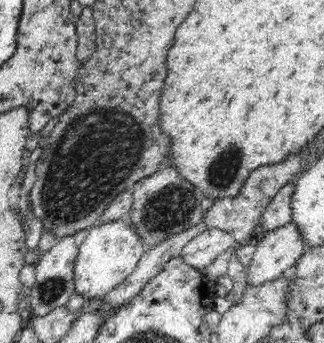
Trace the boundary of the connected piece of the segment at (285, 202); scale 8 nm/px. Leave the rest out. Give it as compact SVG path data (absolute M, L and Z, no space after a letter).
M295 181L288 182L277 190L273 201L265 207L265 211L261 215L261 221L258 224L259 237L263 231L275 229L293 220L291 211L293 193L295 193Z

